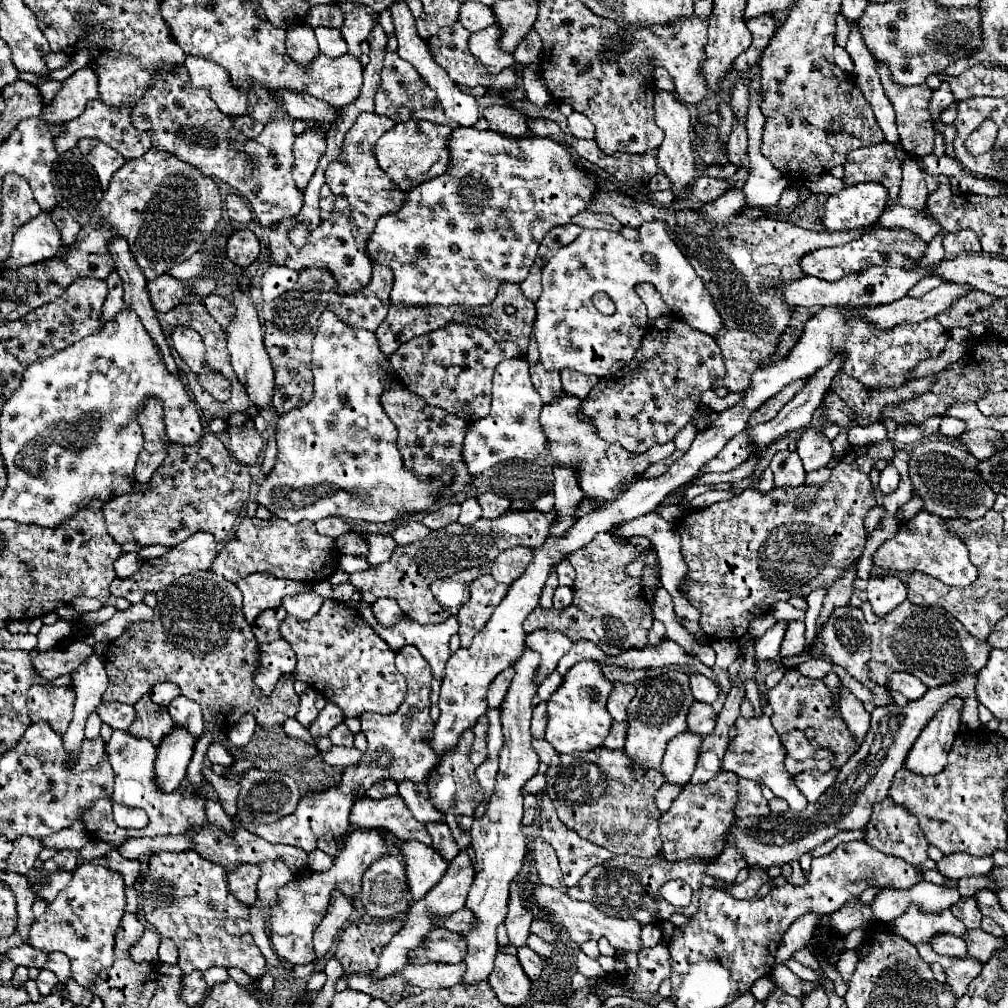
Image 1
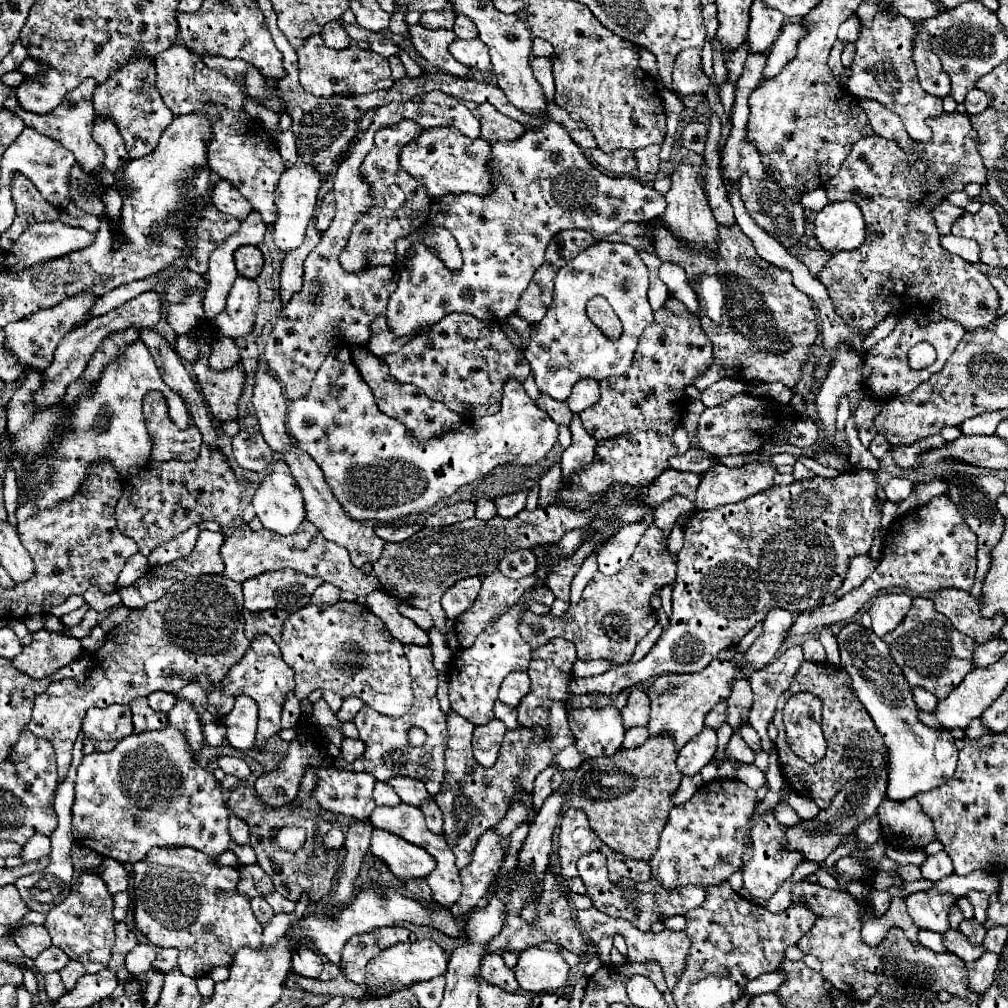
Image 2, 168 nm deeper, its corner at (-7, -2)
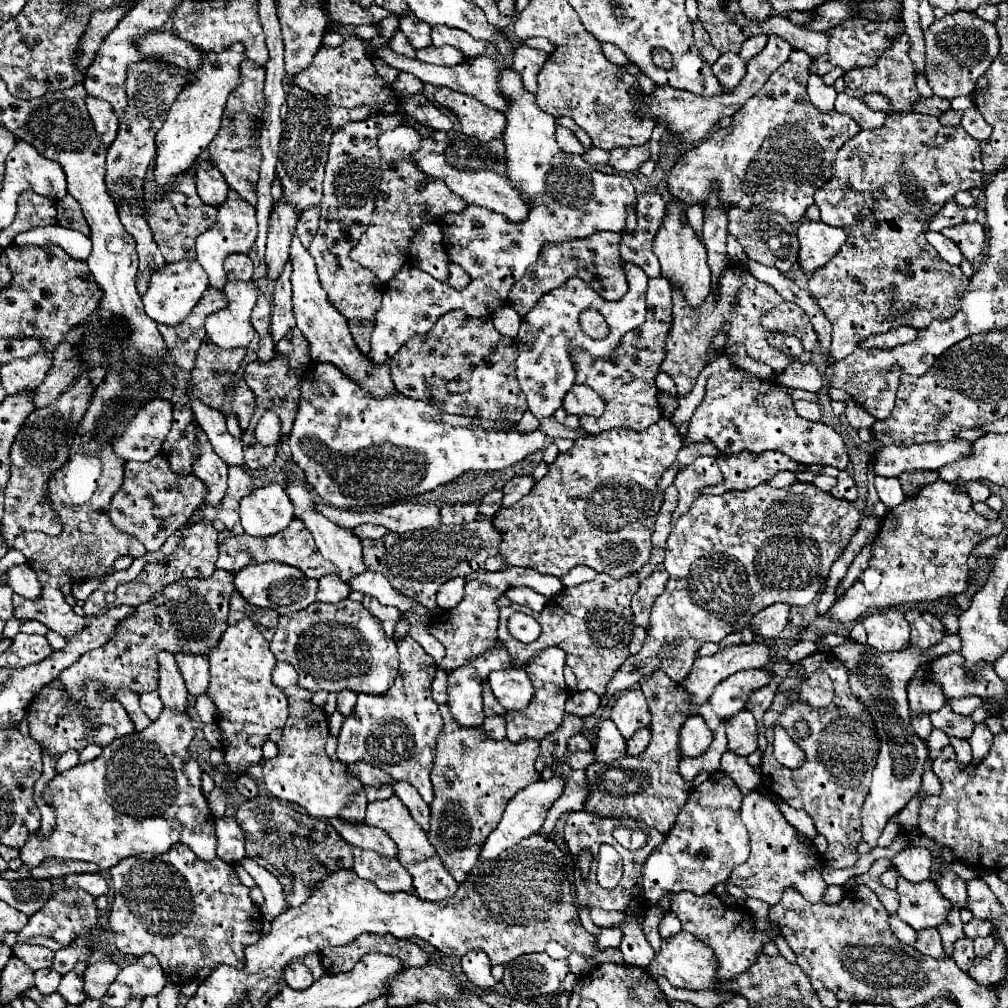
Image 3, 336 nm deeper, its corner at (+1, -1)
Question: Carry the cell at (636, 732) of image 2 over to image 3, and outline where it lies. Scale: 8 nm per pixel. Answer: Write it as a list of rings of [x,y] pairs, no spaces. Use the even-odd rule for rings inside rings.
[[[638,729],[628,741],[626,741],[626,751],[628,751],[628,755],[638,755],[638,753],[642,753],[644,749],[646,749],[646,745],[648,745],[648,741],[650,741],[650,729]]]

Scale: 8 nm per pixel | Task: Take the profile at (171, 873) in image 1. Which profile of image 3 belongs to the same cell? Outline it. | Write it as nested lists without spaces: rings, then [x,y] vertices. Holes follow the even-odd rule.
[[[174,845],[164,855],[140,853],[128,857],[114,865],[110,875],[114,901],[108,921],[116,935],[116,947],[126,955],[156,955],[168,979],[176,985],[192,981],[204,967],[214,969],[220,963],[242,967],[244,947],[254,945],[262,935],[262,913],[250,901],[250,889],[238,881],[234,867],[218,857],[214,861],[200,861],[186,845]]]

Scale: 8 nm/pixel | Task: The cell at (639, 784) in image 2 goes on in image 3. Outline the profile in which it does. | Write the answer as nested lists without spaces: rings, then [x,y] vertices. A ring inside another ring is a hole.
[[[652,673],[640,685],[644,697],[650,707],[652,723],[650,723],[650,745],[638,757],[626,755],[620,761],[612,763],[592,763],[584,773],[588,779],[588,799],[584,801],[584,809],[596,817],[630,817],[642,821],[646,827],[656,829],[660,833],[668,833],[674,825],[678,809],[686,803],[690,785],[678,773],[678,733],[682,723],[690,713],[690,697],[684,693],[682,685],[676,685],[668,679],[666,673]]]

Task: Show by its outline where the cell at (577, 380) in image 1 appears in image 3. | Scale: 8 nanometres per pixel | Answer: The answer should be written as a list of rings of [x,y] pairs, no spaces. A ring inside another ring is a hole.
[[[574,385],[564,397],[564,409],[568,415],[600,417],[604,413],[604,399],[588,385]]]

